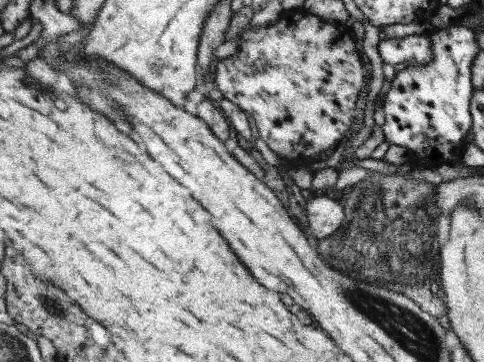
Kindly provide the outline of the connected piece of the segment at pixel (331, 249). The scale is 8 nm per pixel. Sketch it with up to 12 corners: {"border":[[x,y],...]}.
{"border":[[389,173],[330,199],[342,223],[316,240],[348,277],[447,315],[435,185]]}

